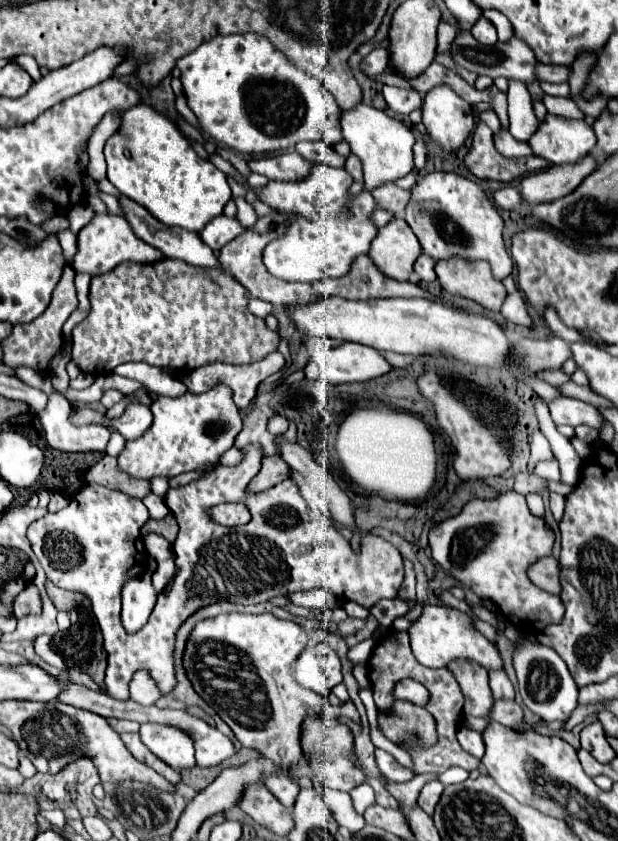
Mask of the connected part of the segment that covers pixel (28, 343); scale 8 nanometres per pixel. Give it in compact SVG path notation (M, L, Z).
M66 266L64 274L52 294L52 302L46 308L44 314L40 314L36 320L28 322L28 324L16 324L12 334L4 340L2 350L4 350L4 364L10 368L18 368L18 366L30 366L34 370L48 370L48 362L50 358L60 350L62 346L62 326L68 320L68 316L76 310L78 298L76 298L76 288L74 288L74 268Z

